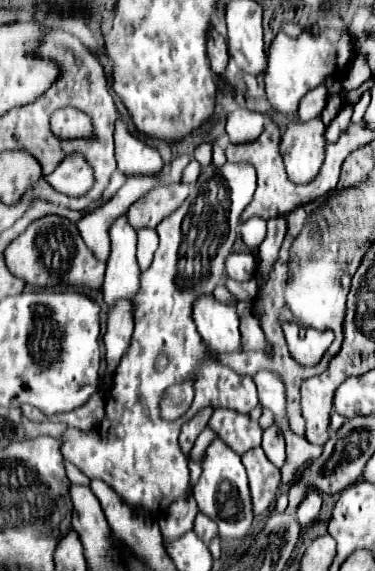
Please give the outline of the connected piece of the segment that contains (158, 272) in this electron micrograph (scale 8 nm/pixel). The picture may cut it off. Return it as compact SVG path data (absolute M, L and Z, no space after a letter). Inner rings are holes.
M213 163L203 167L193 191L181 203L173 215L165 217L157 227L159 235L159 247L155 251L153 263L147 271L141 271L141 285L139 291L133 295L133 337L131 343L121 357L115 377L113 377L113 387L107 397L105 405L105 419L101 425L93 431L79 431L69 427L59 439L61 439L61 453L67 461L71 461L81 473L85 473L89 479L101 479L105 481L115 493L125 499L125 503L133 507L145 507L149 511L157 511L159 507L169 507L173 499L179 499L185 495L187 485L189 485L189 469L187 469L187 457L181 453L177 437L179 429L185 421L195 417L201 407L213 407L213 409L233 409L239 413L249 413L253 407L259 405L257 401L257 387L255 381L247 375L239 375L229 367L223 367L217 361L207 361L199 367L199 375L195 377L195 399L185 415L181 415L175 421L163 421L159 419L159 399L161 393L175 385L181 383L191 375L193 369L197 369L197 363L203 359L205 345L201 335L197 333L197 327L191 319L191 305L197 295L211 293L215 285L221 283L225 277L223 263L225 255L229 255L233 241L237 237L237 225L243 209L249 205L255 193L255 171L247 163L225 163L223 167L215 167ZM167 355L169 363L163 369L157 369L157 357Z

